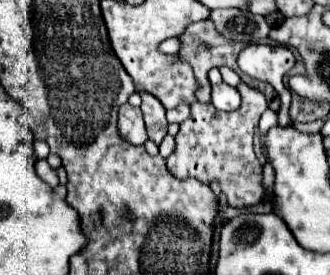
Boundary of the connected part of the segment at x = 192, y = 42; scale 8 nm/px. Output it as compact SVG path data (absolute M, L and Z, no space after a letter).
M206 19L206 21L198 21L198 23L190 23L190 25L186 27L186 31L180 35L180 51L178 51L178 59L190 63L190 67L194 69L194 75L196 75L196 79L198 79L198 83L200 83L200 91L198 91L198 101L200 101L200 103L210 103L208 71L210 71L212 67L230 67L230 69L236 69L236 71L240 73L242 81L248 83L248 85L254 87L254 89L258 89L258 85L266 85L266 83L262 83L262 81L256 81L256 79L252 79L252 77L244 75L244 73L238 69L238 65L236 65L236 57L238 57L240 49L242 49L242 45L238 45L236 41L222 39L220 33L216 33L216 29L214 29L214 25L212 25L210 19Z

